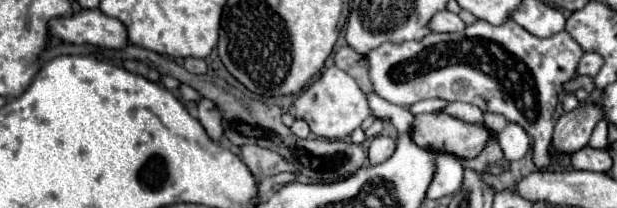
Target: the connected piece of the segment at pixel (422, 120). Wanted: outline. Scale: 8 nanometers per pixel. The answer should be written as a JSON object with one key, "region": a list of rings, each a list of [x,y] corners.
{"region":[[[423,113],[415,115],[413,137],[417,145],[439,153],[447,151],[461,157],[475,157],[485,147],[489,131],[481,125],[463,123],[445,113]]]}

